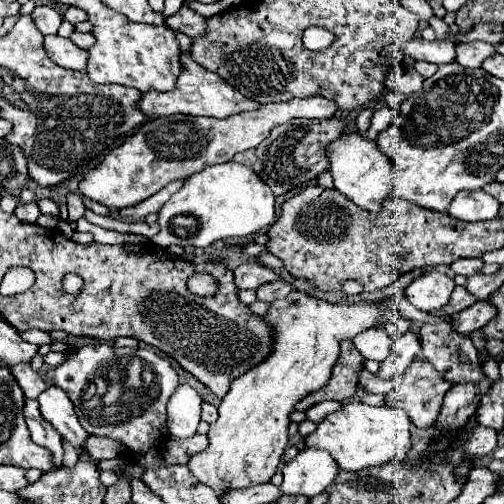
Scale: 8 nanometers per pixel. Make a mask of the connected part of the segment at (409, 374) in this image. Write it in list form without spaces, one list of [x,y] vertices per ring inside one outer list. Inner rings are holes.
[[[417,355],[417,359],[413,359],[413,363],[407,367],[407,371],[403,375],[399,375],[397,379],[399,379],[399,385],[391,393],[387,393],[385,405],[405,411],[415,427],[431,425],[439,417],[443,397],[451,389],[453,383],[443,379],[443,375],[439,375],[439,371],[435,371],[435,367],[421,355]]]

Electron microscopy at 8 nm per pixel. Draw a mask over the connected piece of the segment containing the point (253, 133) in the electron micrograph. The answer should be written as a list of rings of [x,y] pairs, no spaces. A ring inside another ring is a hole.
[[[311,95],[287,103],[267,103],[259,109],[243,111],[225,119],[171,115],[167,119],[145,121],[119,147],[111,149],[95,169],[85,173],[85,177],[79,181],[79,193],[109,209],[123,209],[155,195],[175,179],[185,179],[203,167],[231,161],[235,153],[257,147],[277,125],[297,117],[331,119],[335,113],[335,101],[323,95]]]

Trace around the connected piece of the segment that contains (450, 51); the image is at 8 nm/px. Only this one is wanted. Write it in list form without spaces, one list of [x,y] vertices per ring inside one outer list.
[[[411,39],[409,43],[401,45],[401,51],[405,57],[411,57],[415,61],[427,61],[435,65],[451,63],[455,59],[455,43],[451,41],[425,41],[425,39]]]

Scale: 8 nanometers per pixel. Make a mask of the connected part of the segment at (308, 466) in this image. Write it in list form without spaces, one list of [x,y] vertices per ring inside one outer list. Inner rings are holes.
[[[303,449],[299,451],[285,467],[281,469],[283,483],[279,487],[279,497],[283,495],[305,495],[315,497],[325,491],[325,487],[339,473],[335,459],[321,449]]]

